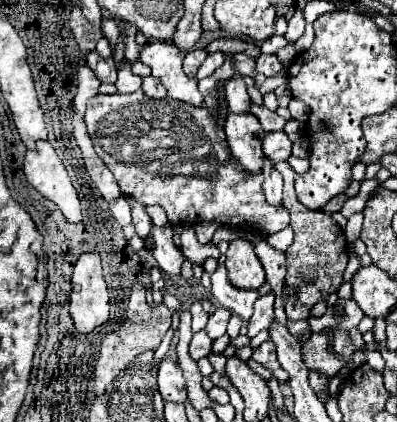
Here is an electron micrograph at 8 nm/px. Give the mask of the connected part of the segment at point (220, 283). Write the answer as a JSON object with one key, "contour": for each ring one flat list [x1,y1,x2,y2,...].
{"contour":[[220,264,216,272,212,272,212,296,216,304,230,310,232,314,240,316,242,320,250,320,254,300,258,298,256,290,238,290,236,286,230,286,230,280,226,278,226,266]]}

